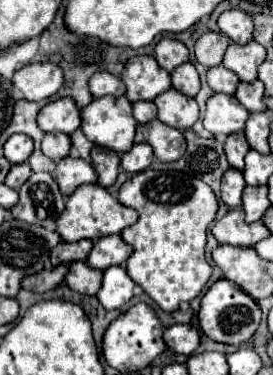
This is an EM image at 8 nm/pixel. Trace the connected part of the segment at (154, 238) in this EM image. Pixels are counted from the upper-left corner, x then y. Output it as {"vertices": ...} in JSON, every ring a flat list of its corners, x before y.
{"vertices":[[146,169,136,173,120,187,118,201,138,211,138,221,120,235,132,243,134,253,126,263,126,271,162,311,176,311,180,303,192,301,208,283,212,267,204,257,206,231,218,211,218,201,212,189,178,171]]}

